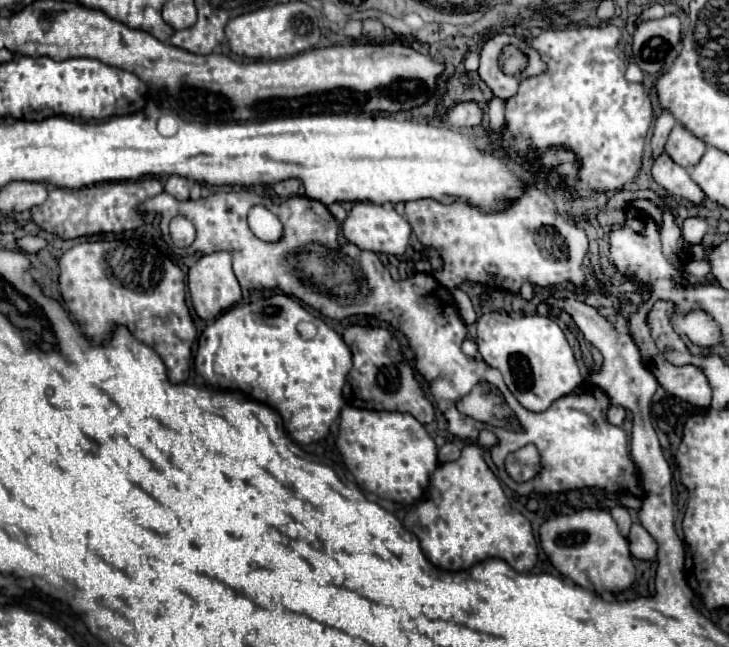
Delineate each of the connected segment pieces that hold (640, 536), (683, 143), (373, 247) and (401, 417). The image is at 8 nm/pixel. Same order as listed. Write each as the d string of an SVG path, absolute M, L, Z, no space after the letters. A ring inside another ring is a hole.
M633 524L631 532L627 536L629 540L629 550L635 558L639 560L651 560L657 552L657 544L655 540L649 536L649 532L641 526L641 524Z
M675 124L669 140L665 144L665 152L683 168L693 168L701 156L705 154L705 144L687 132L681 124Z
M357 202L351 208L351 212L347 214L347 220L343 222L343 234L351 244L355 244L363 250L403 256L407 250L409 238L411 238L411 226L393 208L385 208L385 206L379 206L373 202Z
M345 406L341 410L339 420L339 436L337 436L337 448L341 456L345 458L345 466L353 474L355 482L371 494L377 494L379 498L393 500L399 504L415 504L425 498L425 490L429 486L429 476L437 468L437 446L433 438L427 434L427 430L409 414L403 412L371 412L371 410L359 410Z

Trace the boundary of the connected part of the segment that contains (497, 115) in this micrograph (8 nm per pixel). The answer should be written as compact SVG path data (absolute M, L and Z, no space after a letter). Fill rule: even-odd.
M491 98L491 102L489 102L489 126L491 126L491 132L493 132L495 142L501 140L503 108L505 108L505 102L503 102L503 100L499 100L499 98Z

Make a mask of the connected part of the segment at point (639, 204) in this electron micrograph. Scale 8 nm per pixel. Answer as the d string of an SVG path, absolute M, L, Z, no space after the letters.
M633 200L631 206L635 206L637 210L645 212L649 218L653 218L661 226L661 212L657 212L657 204L653 204L651 200Z

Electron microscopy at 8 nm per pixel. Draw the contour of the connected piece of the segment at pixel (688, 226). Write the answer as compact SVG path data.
M687 218L683 224L683 238L691 244L701 244L707 232L707 222L703 218Z

